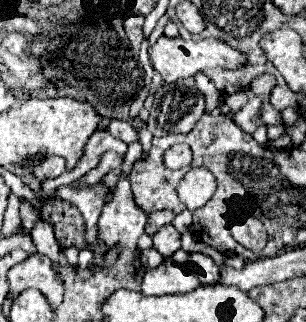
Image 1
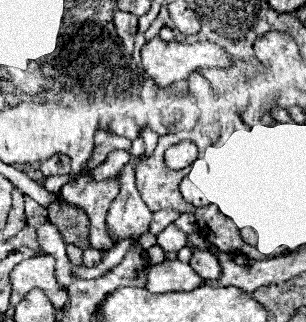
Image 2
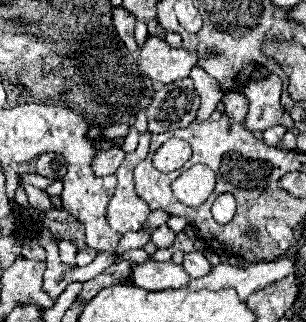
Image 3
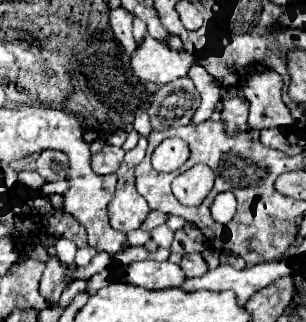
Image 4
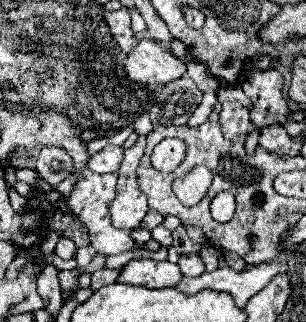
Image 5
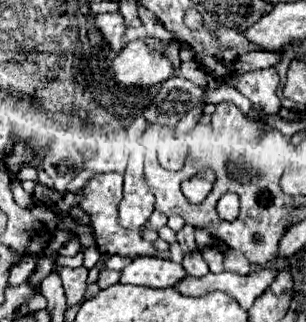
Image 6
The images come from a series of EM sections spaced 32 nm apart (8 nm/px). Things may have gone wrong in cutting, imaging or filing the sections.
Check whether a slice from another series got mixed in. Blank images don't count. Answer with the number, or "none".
none

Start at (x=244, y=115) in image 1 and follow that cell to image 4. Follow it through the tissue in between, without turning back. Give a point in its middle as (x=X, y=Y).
(x=263, y=90)

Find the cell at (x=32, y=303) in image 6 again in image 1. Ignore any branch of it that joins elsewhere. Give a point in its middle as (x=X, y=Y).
(x=37, y=271)

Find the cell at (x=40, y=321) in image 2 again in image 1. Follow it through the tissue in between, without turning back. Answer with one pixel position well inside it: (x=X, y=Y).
(x=31, y=314)

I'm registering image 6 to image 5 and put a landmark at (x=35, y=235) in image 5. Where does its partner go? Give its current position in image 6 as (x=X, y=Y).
(x=41, y=236)

